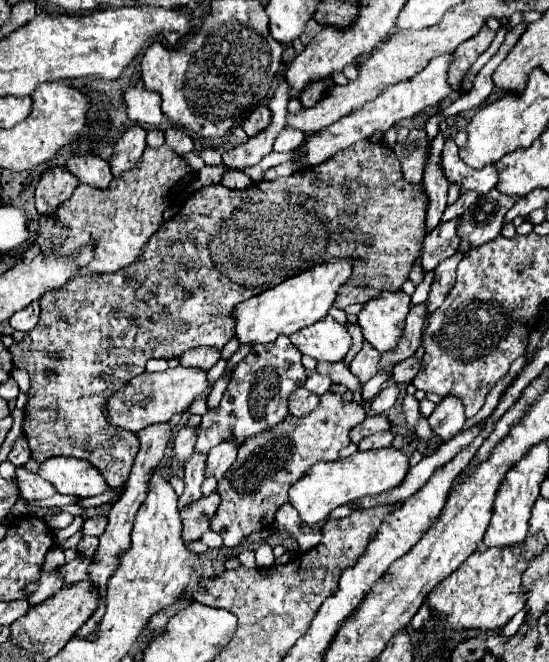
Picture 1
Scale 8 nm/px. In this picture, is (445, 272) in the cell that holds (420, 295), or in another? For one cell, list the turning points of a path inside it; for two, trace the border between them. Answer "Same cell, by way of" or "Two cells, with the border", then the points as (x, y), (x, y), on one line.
Two cells, with the border (426, 303), (427, 298), (429, 298), (429, 290), (431, 290), (433, 278), (435, 278), (435, 272), (433, 271)

